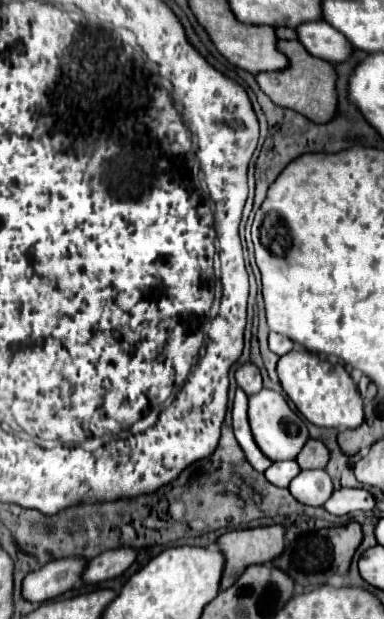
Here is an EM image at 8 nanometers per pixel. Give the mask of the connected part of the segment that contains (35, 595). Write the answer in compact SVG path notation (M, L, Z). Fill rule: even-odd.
M69 556L45 564L23 580L23 598L29 602L45 602L67 590L81 578L87 560L83 556Z

